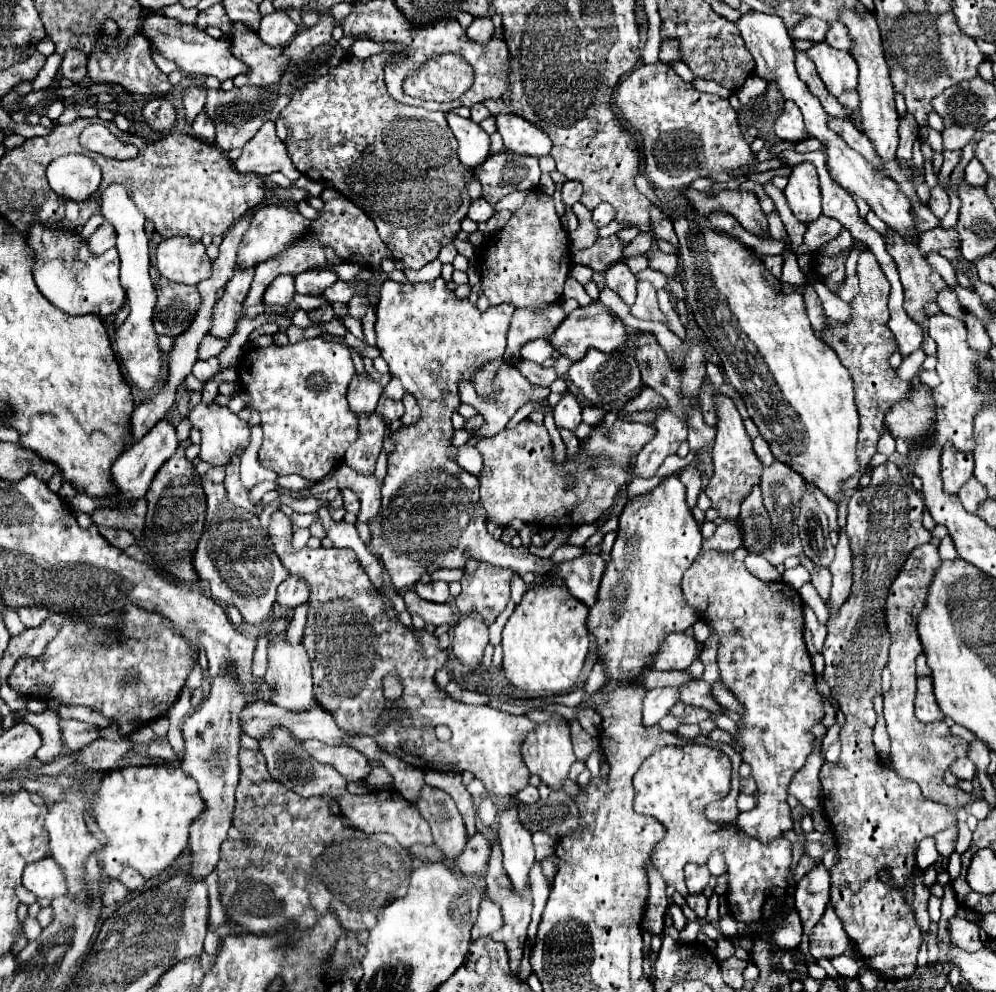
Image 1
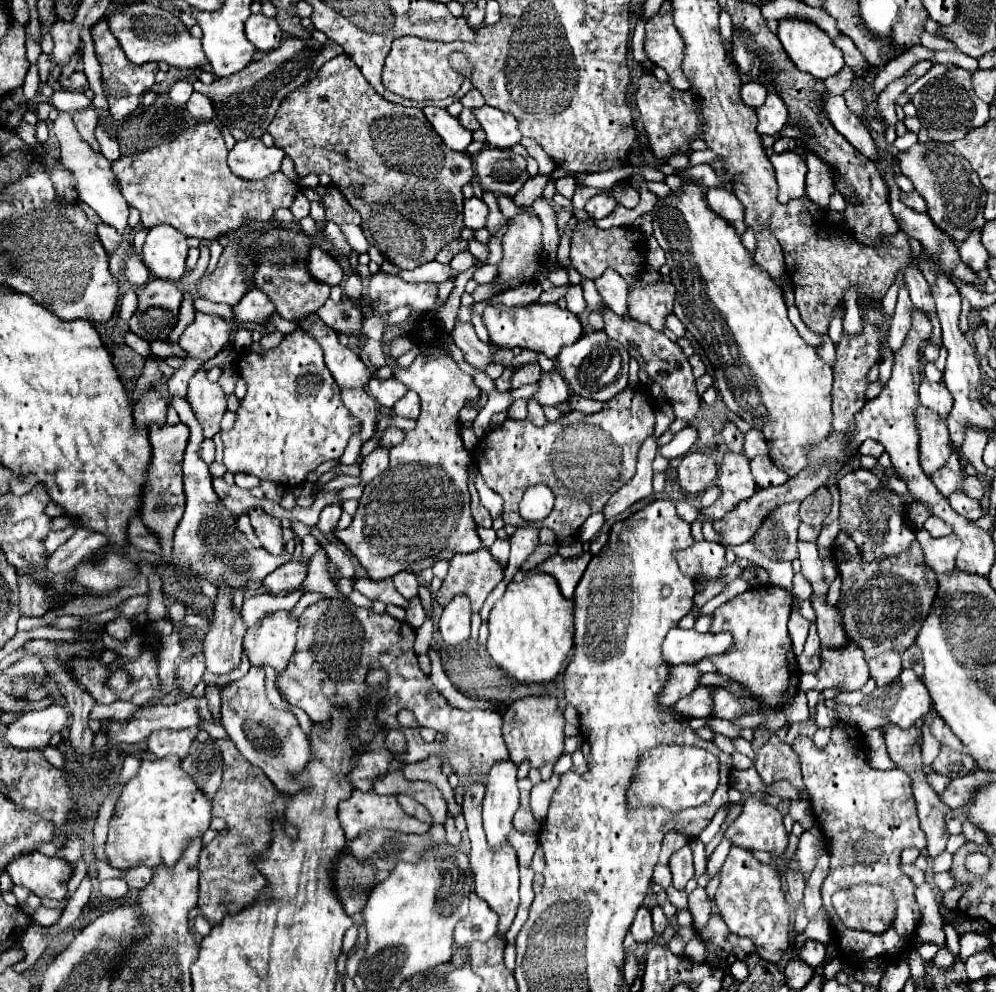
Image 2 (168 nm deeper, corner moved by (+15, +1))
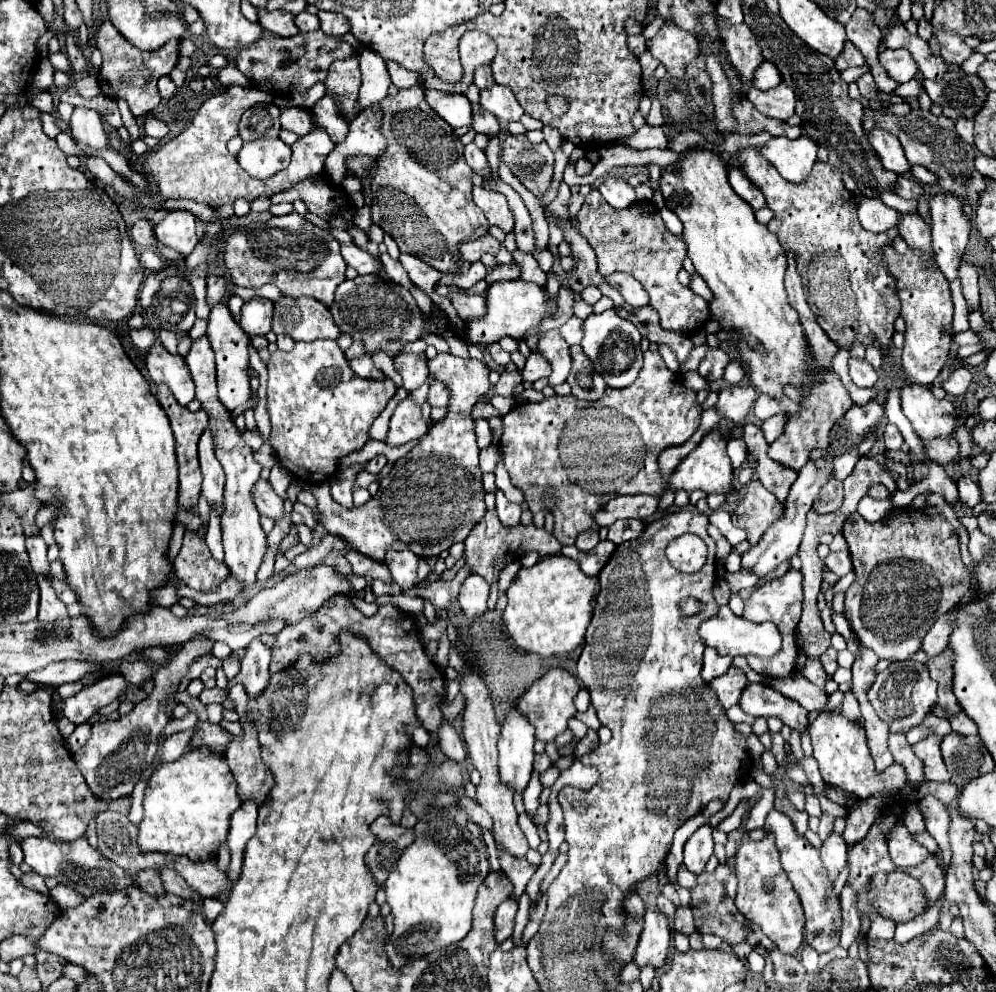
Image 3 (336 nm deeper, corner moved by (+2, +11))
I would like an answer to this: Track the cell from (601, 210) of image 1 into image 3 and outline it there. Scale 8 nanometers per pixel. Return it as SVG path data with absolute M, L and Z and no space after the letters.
M607 177L599 185L599 193L605 197L605 201L611 207L617 207L617 209L631 207L637 201L633 187L625 179L621 179L621 177Z

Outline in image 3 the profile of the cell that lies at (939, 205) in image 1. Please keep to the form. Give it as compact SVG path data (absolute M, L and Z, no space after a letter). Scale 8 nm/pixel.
M897 177L897 183L893 183L893 193L899 195L901 199L917 199L923 195L923 187L913 179L913 177Z

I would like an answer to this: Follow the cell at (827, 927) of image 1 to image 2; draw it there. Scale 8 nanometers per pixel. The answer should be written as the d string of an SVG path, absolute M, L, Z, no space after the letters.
M824 853L818 863L816 869L812 871L810 879L806 881L806 891L804 891L804 907L806 907L806 917L812 919L818 915L820 907L822 907L822 899L820 899L820 885L824 881L824 877L828 875L828 865L830 865L830 857L828 853Z

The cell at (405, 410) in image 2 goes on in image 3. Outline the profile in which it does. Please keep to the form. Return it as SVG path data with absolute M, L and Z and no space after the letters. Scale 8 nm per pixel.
M433 383L429 387L429 395L427 395L427 401L429 405L437 405L437 407L447 407L449 405L449 389L443 385L443 383Z

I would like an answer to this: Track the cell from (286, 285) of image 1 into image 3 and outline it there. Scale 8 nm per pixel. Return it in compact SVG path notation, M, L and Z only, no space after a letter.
M253 297L241 307L241 327L253 335L267 335L271 331L271 317L273 317L273 301L263 297Z

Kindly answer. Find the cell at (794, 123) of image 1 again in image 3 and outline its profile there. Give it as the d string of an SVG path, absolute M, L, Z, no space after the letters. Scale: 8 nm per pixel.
M785 83L767 91L751 87L747 91L747 99L753 101L763 115L773 119L783 119L783 121L787 121L795 113L795 101L797 101L793 89L785 87Z

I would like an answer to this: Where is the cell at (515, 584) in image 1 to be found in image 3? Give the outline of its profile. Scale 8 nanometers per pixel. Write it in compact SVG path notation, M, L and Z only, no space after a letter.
M501 489L495 491L497 495L497 513L499 513L499 519L505 523L505 525L517 525L519 523L519 517L521 517L521 505L517 503L511 503Z

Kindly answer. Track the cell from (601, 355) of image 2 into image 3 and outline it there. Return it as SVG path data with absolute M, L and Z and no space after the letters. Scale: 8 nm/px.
M615 309L585 319L585 337L581 341L581 347L585 355L593 361L595 371L599 371L605 383L611 387L629 387L637 379L643 365L643 353L639 341L641 335L637 327L627 319L621 319Z

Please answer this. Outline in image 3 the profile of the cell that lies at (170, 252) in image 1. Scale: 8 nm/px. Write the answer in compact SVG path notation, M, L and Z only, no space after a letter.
M171 211L163 221L155 225L155 235L163 245L173 247L187 257L199 243L195 233L195 215L189 211Z

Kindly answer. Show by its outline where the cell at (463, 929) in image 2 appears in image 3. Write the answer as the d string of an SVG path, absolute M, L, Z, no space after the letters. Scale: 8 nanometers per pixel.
M507 899L499 905L495 913L495 937L497 943L503 943L505 939L511 937L513 925L515 925L515 913L517 913L517 901Z

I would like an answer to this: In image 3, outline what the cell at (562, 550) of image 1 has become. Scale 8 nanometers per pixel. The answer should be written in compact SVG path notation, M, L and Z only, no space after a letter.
M593 529L593 531L583 531L583 533L577 537L577 541L575 541L575 545L577 545L581 551L591 551L597 543L599 543L599 531L597 531L597 529Z

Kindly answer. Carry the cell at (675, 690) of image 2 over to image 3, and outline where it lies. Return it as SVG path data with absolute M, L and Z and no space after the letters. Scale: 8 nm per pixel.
M713 647L705 649L705 661L703 661L703 679L709 683L715 677L723 675L729 667L731 667L731 657L729 655L717 655L717 651L713 651Z

